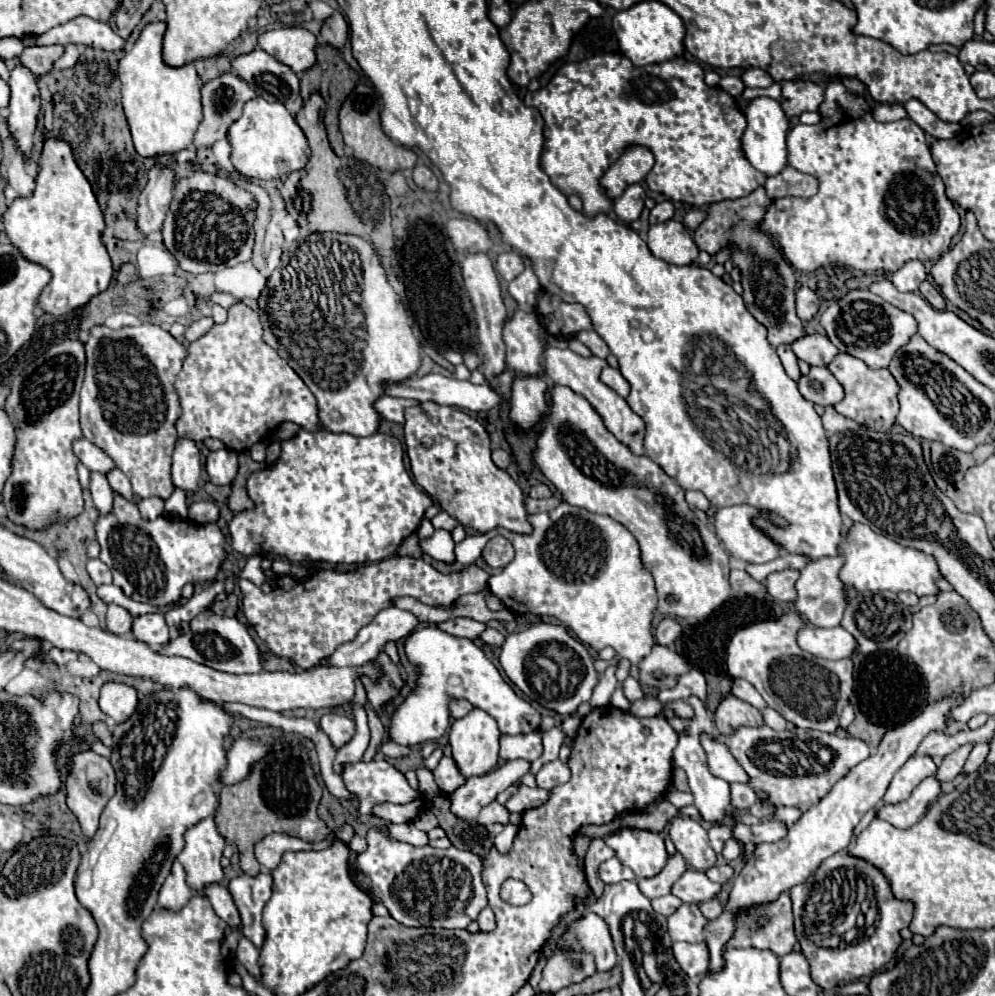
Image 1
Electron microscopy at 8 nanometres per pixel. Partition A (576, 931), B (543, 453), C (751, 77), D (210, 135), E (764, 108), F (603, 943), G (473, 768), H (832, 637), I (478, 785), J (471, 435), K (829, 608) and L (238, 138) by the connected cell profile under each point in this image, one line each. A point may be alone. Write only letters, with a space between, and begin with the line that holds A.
A F
B
C
D
E
G
H
I
J
K
L

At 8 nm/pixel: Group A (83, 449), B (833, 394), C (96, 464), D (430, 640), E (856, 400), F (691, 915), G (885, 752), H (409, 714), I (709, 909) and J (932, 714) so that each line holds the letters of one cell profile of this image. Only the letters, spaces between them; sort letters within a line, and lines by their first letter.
A C
B
D H
E
F
G J
I

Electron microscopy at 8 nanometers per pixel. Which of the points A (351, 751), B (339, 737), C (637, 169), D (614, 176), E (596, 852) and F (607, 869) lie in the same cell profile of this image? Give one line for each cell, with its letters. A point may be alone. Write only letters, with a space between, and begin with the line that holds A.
A
B
C D
E
F

